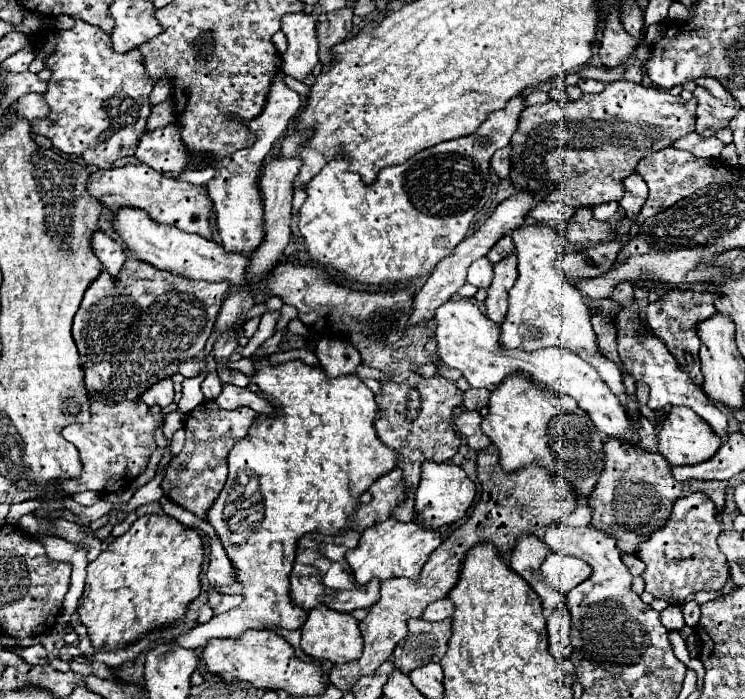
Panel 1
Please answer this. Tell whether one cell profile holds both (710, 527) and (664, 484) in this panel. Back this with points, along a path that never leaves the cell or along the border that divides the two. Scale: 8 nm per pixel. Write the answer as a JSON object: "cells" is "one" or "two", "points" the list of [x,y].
{"cells":"two","points":[[670,517],[671,509],[674,507],[677,499],[701,492]]}

